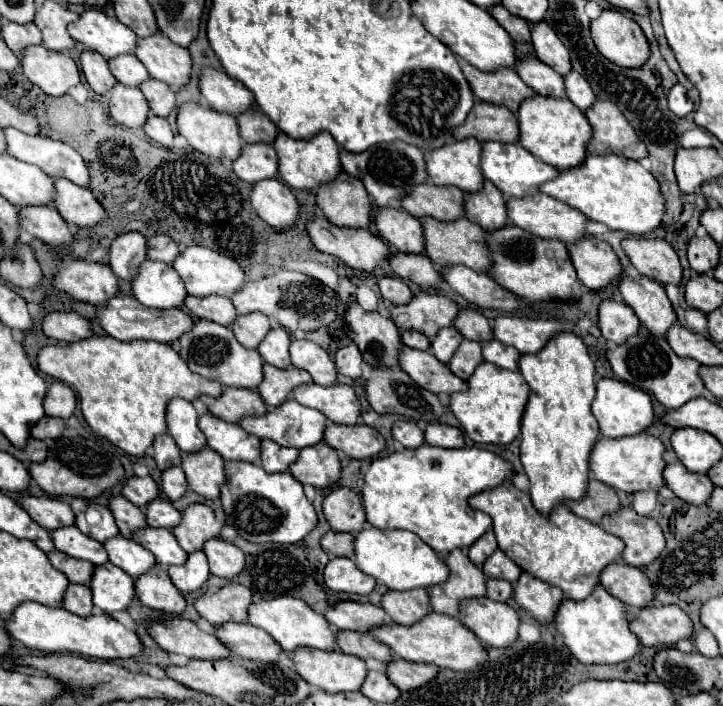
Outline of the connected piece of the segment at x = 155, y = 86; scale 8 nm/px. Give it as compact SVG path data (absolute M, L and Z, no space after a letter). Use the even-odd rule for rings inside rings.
M147 80L139 88L145 94L145 98L149 102L149 108L151 108L151 112L155 116L167 118L173 112L173 108L175 108L175 92L165 82Z

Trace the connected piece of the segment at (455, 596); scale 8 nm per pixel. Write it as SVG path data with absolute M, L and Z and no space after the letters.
M463 550L449 552L445 562L449 564L449 580L441 586L433 586L431 608L441 614L459 616L461 602L469 598L481 598L487 594L487 578L481 568L477 568Z

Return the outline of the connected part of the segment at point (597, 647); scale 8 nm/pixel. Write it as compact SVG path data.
M595 588L589 600L569 600L561 602L555 620L555 634L563 636L563 642L569 646L571 654L583 664L619 664L635 658L641 652L639 638L629 630L627 608L615 596L609 596L605 588Z

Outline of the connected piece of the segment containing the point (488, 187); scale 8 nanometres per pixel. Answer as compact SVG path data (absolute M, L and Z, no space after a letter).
M485 180L485 186L481 192L467 194L465 216L467 216L467 220L479 224L487 232L495 232L497 228L505 228L509 222L505 198L489 180Z

